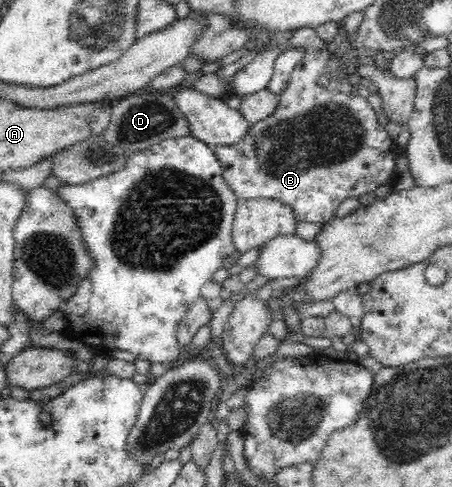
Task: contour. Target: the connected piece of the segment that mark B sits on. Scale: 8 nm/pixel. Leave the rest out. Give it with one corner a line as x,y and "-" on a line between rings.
328,49
308,50
296,66
288,86
280,92
280,102
269,118
251,124
242,142
234,146
211,145
222,165
222,174
239,200
276,199
287,204
298,221
327,223
346,198
359,199
396,177
399,149
378,122
378,114
366,99
366,92
355,90
334,71

